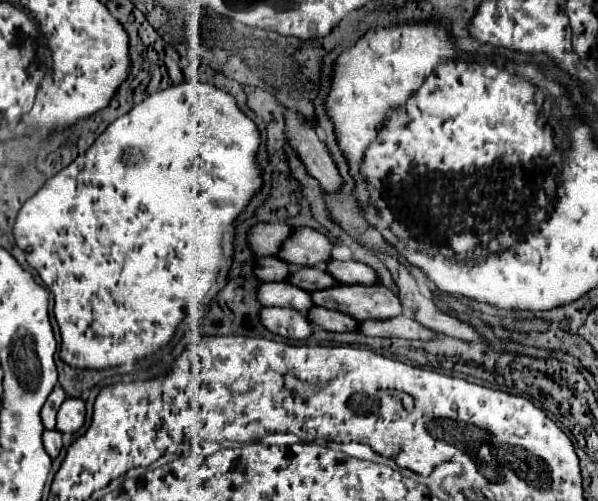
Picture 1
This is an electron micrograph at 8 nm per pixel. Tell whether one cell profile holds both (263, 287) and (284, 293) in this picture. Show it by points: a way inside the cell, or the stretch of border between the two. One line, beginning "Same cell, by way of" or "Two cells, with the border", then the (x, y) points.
Same cell, by way of (273, 291)

